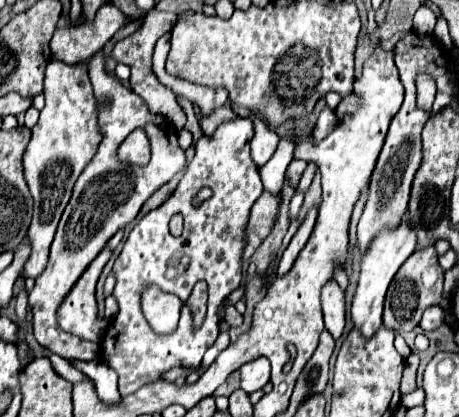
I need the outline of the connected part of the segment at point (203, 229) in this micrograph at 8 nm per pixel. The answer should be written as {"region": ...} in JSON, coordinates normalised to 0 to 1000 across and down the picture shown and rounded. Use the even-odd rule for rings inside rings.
{"region":[[[512,283],[486,293],[460,326],[438,326],[425,345],[425,374],[407,393],[403,417],[377,470],[342,504],[316,513],[294,537],[268,585],[259,619],[246,633],[246,652],[255,662],[251,715],[259,724],[259,753],[255,767],[246,767],[246,777],[229,796],[224,859],[255,892],[268,952],[318,921],[342,916],[346,902],[377,878],[429,887],[447,839],[468,820],[477,801],[477,739],[486,739],[495,710],[525,681],[534,547],[547,494],[573,460],[560,398],[542,369],[547,331],[547,283]],[[442,446],[464,456],[464,475],[442,484],[434,499],[420,499],[416,475]],[[381,513],[399,518],[399,561],[390,571],[377,571],[368,561],[368,528]],[[434,671],[447,671],[455,681],[455,734],[451,763],[434,787],[425,787],[407,715],[425,676]],[[325,681],[338,681],[359,700],[386,705],[399,724],[390,782],[377,801],[338,801],[333,791],[325,791],[307,753],[303,710]]]}

